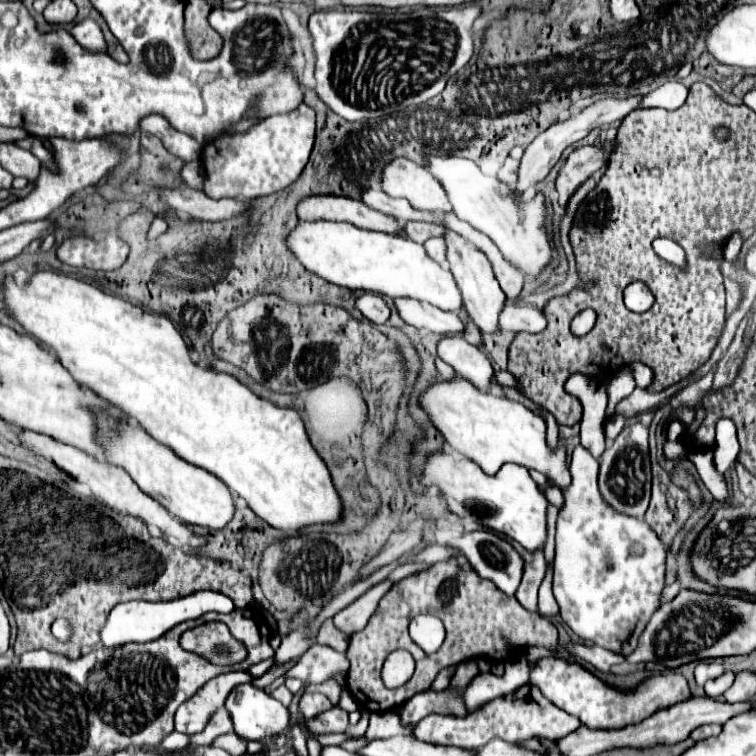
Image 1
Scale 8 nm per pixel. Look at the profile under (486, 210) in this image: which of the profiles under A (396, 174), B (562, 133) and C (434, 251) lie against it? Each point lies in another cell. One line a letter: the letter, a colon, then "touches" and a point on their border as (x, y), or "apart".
A: touches (438, 182)
B: touches (516, 193)
C: apart

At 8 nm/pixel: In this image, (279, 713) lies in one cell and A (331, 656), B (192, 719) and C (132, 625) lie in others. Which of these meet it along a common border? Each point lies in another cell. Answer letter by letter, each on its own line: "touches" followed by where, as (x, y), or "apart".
A: touches (289, 715)
B: touches (232, 689)
C: apart

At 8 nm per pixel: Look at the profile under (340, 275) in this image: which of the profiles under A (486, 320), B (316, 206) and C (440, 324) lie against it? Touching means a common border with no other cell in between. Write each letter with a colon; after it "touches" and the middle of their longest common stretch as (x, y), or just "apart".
A: touches (455, 283)
B: touches (341, 221)
C: touches (426, 302)

